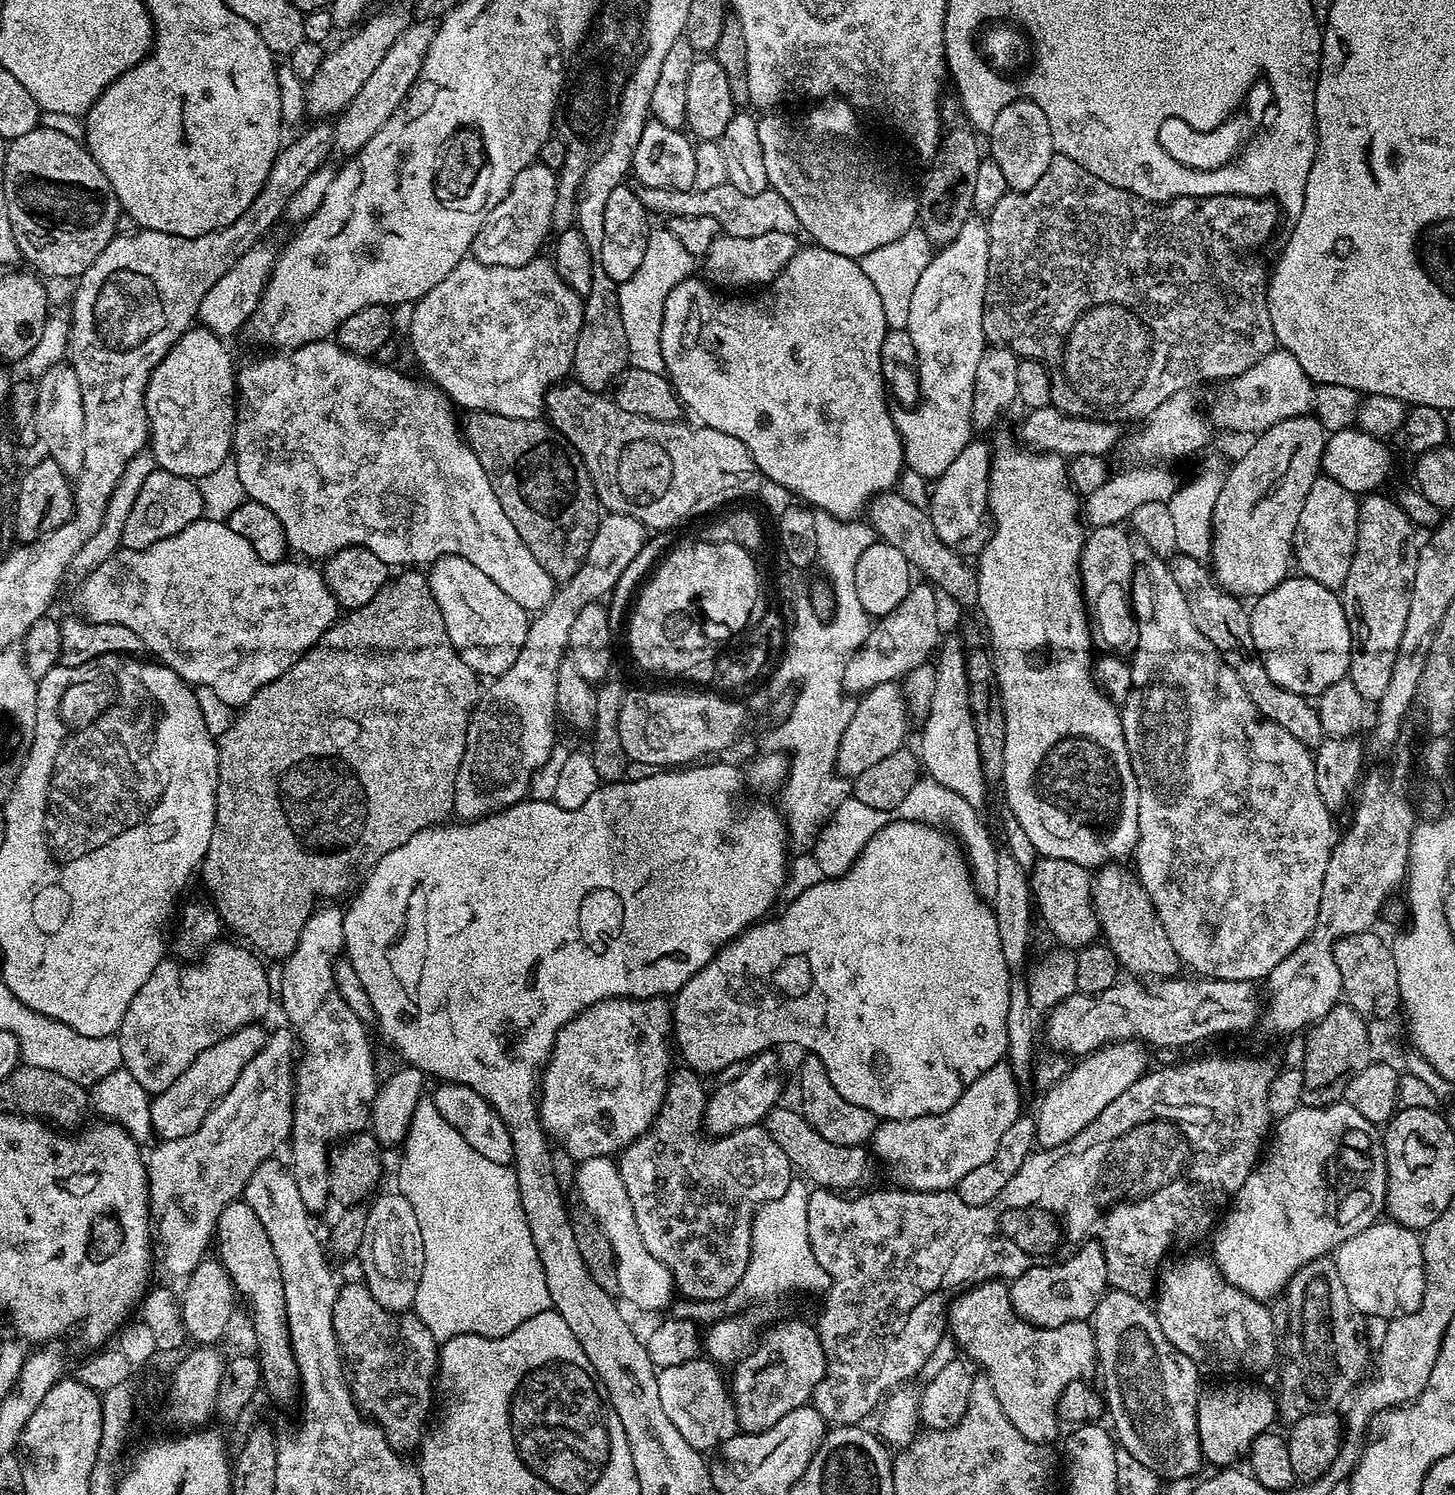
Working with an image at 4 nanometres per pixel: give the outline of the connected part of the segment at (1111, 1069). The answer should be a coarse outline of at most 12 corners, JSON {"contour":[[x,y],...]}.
{"contour":[[1117,1040],[1047,1085],[1036,1144],[1082,1134],[1149,1071],[1143,1043]]}

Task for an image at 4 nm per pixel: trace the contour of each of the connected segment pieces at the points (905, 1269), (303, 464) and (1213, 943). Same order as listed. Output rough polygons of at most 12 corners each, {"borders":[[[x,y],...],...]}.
{"borders":[[[955,1190],[808,1193],[810,1403],[863,1425],[946,1334]],[[332,338],[236,372],[288,546],[551,602],[440,388]],[[1132,540],[1134,871],[1181,965],[1267,978],[1338,831],[1313,753]]]}

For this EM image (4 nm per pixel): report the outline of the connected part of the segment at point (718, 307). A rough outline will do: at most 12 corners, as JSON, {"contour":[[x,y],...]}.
{"contour":[[859,259],[678,282],[664,372],[839,520],[897,487],[890,331]]}

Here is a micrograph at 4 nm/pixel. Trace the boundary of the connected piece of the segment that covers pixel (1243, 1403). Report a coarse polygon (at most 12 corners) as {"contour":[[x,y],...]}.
{"contour":[[1256,1384],[1205,1387],[1196,1403],[1200,1449],[1232,1466],[1278,1420]]}

